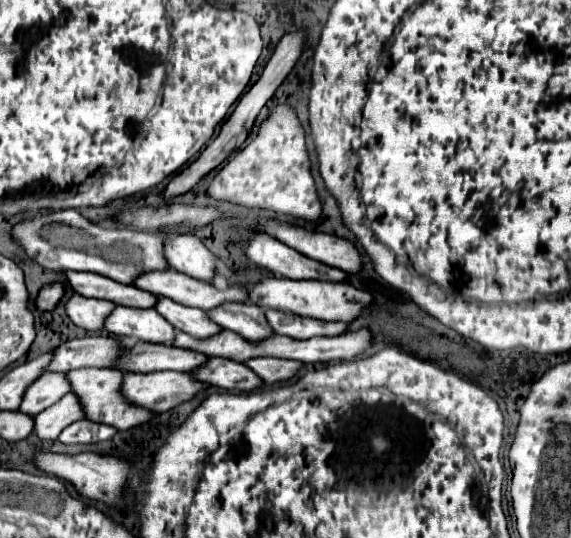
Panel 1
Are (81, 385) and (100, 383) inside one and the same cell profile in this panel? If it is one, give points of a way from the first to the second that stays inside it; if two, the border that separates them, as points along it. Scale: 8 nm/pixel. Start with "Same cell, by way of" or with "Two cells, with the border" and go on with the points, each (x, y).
Same cell, by way of (93, 382)

